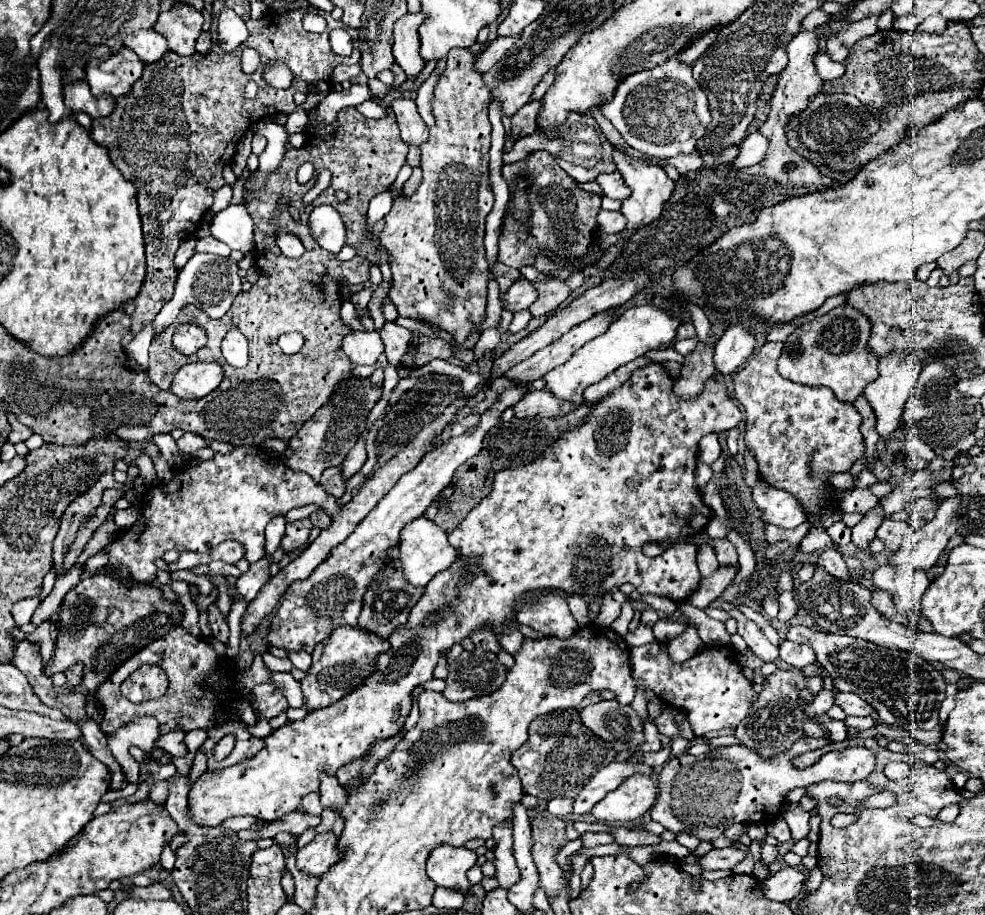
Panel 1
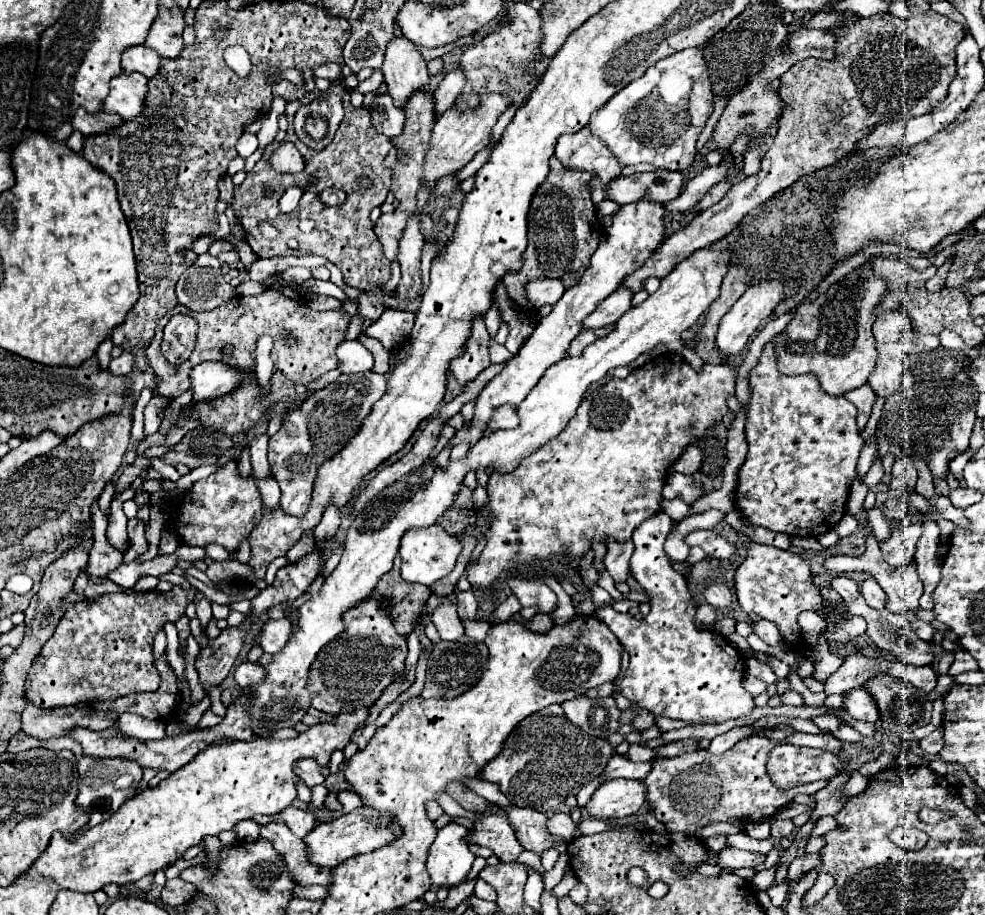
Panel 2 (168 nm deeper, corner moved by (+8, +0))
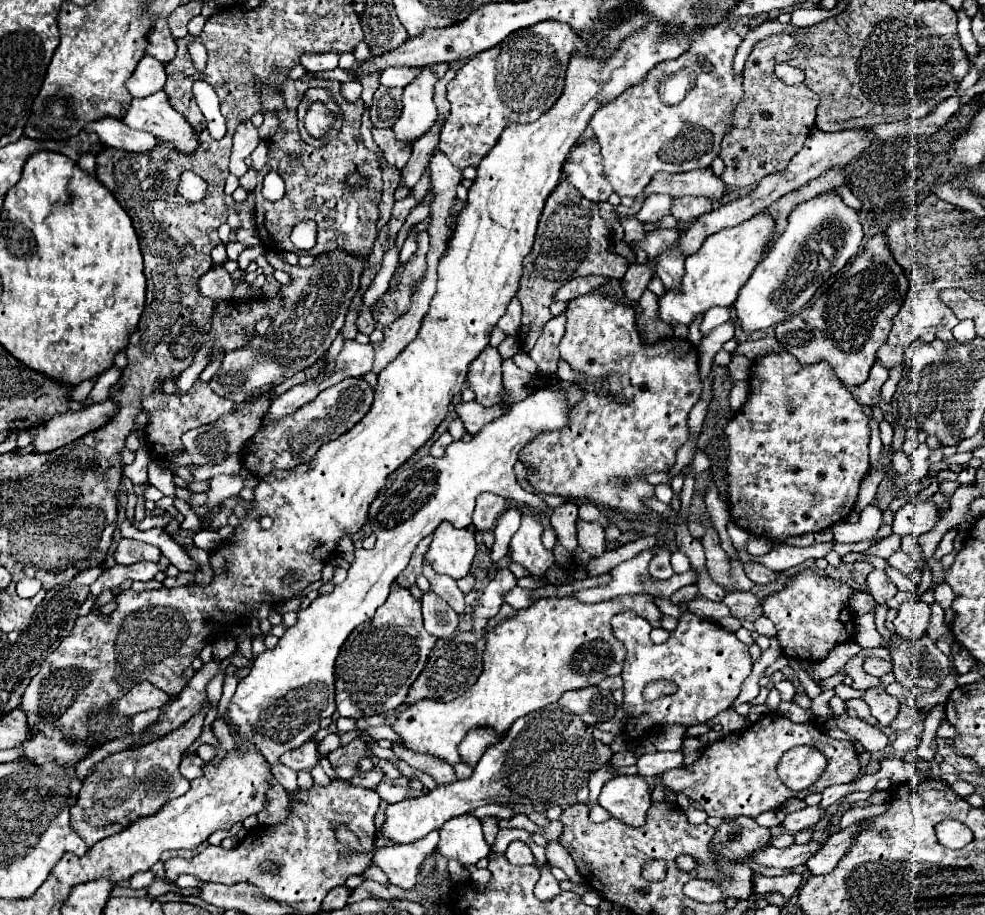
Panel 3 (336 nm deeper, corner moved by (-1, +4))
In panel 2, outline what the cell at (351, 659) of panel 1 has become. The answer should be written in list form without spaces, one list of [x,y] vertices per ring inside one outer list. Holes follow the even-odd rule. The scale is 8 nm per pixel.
[[[379,596],[345,614],[345,632],[329,642],[329,646],[325,646],[317,656],[317,662],[313,662],[309,692],[313,696],[311,706],[315,710],[337,716],[343,710],[373,706],[393,678],[405,668],[407,636],[395,630],[387,606],[389,602]]]

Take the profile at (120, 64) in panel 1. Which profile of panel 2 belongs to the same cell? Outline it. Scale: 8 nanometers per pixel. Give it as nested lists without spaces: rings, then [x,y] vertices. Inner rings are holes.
[[[119,74],[113,78],[111,92],[105,100],[105,112],[119,114],[123,120],[135,120],[145,106],[147,78],[143,74]]]

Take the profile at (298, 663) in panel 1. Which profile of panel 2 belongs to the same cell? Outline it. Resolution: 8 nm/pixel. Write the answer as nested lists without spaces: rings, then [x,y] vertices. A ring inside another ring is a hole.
[[[289,618],[283,620],[267,620],[261,628],[261,640],[259,646],[263,648],[263,652],[269,654],[277,654],[289,640],[293,630],[293,624]]]

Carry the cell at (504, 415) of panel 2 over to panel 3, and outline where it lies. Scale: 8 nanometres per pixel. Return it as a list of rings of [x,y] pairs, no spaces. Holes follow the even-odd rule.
[[[478,402],[458,404],[456,414],[458,414],[458,418],[462,418],[464,428],[470,434],[476,434],[478,430],[482,430],[482,426],[490,424],[494,418],[504,414],[504,404],[496,404],[496,406],[490,406],[490,408],[484,408]]]

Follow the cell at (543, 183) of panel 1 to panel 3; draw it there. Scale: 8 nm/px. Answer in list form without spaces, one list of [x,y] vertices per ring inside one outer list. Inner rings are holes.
[[[562,178],[546,200],[532,252],[524,258],[524,276],[516,294],[524,312],[518,340],[526,352],[532,350],[544,324],[552,318],[548,306],[552,304],[554,290],[558,290],[564,282],[590,274],[600,274],[616,280],[624,278],[628,260],[610,252],[612,242],[608,242],[608,238],[610,230],[602,220],[596,202],[586,202],[586,198],[582,198],[582,194],[578,194],[578,190],[574,190],[574,186]]]

